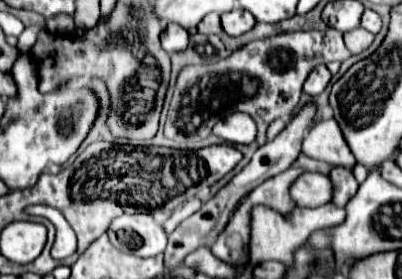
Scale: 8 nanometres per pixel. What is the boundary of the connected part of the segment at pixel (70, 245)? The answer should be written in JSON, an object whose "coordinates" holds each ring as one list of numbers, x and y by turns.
{"coordinates":[[40,204,40,206,28,206,26,212,34,216,44,216,54,224,56,235,51,249,51,256,54,259,64,260,76,252,76,234,60,210]]}

